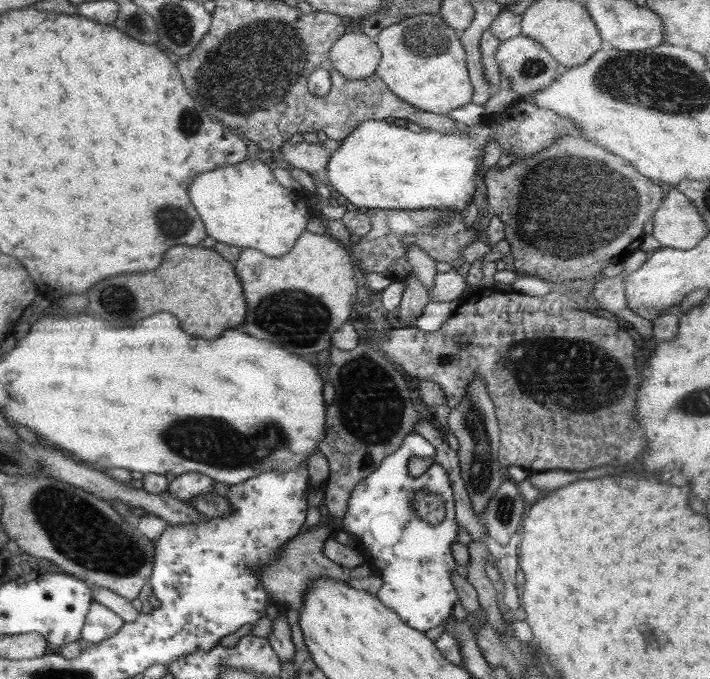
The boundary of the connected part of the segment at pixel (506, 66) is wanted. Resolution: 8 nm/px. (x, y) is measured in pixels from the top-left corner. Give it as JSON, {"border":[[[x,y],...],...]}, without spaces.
{"border":[[[520,35],[501,41],[495,54],[502,76],[508,80],[508,86],[521,97],[542,90],[551,84],[562,69],[562,65],[536,39]]]}

